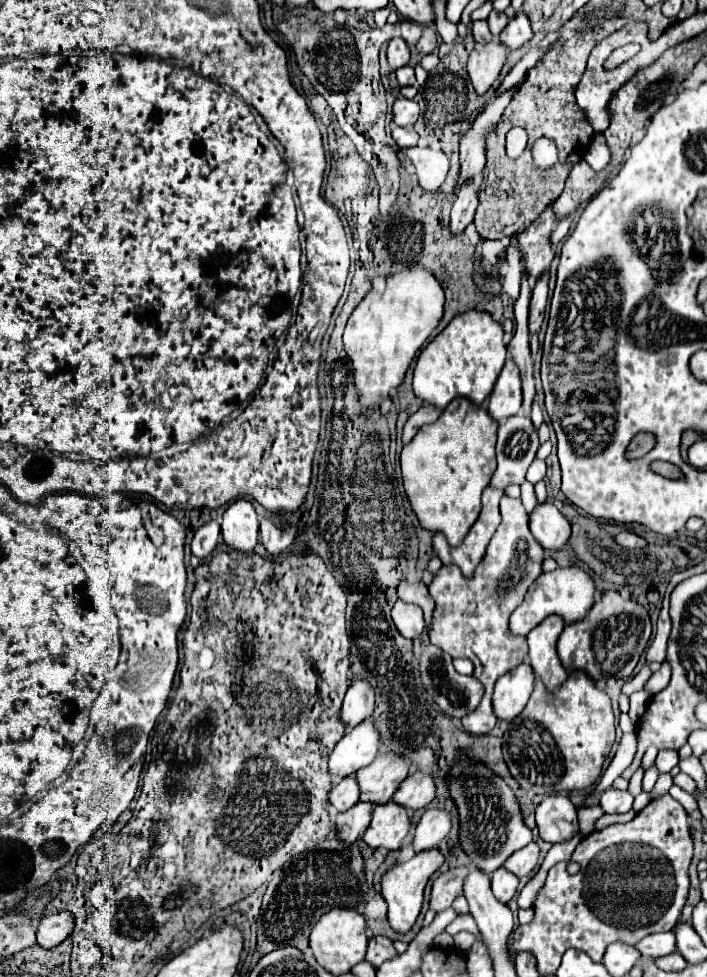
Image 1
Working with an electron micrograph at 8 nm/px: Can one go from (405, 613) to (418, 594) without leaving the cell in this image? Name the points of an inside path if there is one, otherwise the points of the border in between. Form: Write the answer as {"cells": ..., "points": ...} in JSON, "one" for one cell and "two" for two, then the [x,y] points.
{"cells":"two","points":[[398,599],[420,606],[424,612],[424,619],[426,620],[425,624],[427,628]]}

